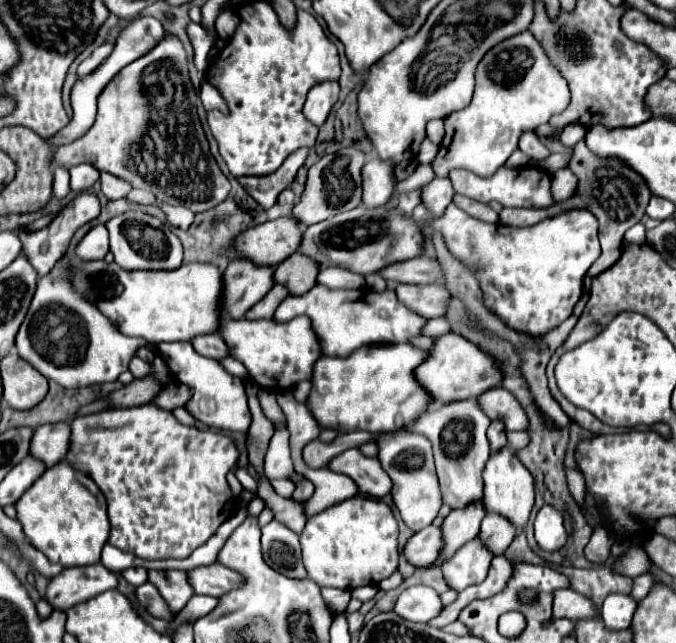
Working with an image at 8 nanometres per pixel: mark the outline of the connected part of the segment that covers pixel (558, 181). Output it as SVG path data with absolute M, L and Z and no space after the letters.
M559 169L552 173L551 193L556 202L567 200L567 197L572 197L577 188L577 178L568 169Z

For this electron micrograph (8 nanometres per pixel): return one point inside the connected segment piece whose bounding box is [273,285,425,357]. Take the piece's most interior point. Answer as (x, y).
(344, 321)

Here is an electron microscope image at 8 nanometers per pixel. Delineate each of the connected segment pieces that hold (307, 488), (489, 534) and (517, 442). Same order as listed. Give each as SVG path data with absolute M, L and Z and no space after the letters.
M301 481L301 483L297 483L297 487L295 487L295 491L293 491L293 499L295 501L305 501L305 499L309 499L311 495L313 495L313 483L311 481Z
M485 515L479 535L481 539L485 539L485 543L489 543L489 551L493 551L493 555L497 557L503 555L505 549L511 545L515 537L515 527L501 515Z
M507 431L507 441L509 441L509 447L517 451L529 443L529 435L525 431Z

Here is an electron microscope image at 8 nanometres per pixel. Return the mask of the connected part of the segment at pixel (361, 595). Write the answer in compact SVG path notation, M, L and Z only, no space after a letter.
M367 585L367 587L357 587L357 589L353 589L353 591L351 591L351 597L355 597L355 599L359 599L359 601L365 603L365 601L373 599L375 593L377 593L377 585Z

